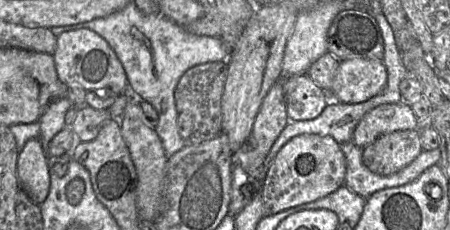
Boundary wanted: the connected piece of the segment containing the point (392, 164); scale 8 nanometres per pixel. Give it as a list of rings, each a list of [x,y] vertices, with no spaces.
[[[419,129],[395,131],[365,147],[362,161],[373,173],[389,176],[412,163],[422,150]]]

